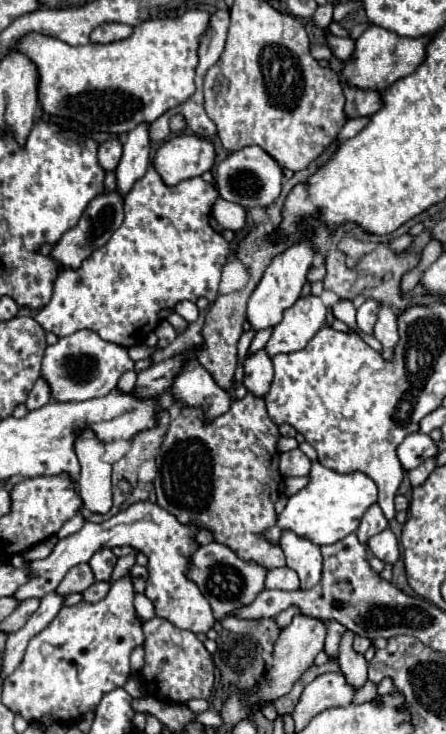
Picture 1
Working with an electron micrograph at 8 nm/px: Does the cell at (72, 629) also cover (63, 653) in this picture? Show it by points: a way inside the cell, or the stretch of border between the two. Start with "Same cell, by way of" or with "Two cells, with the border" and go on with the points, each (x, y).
Same cell, by way of (75, 643)

